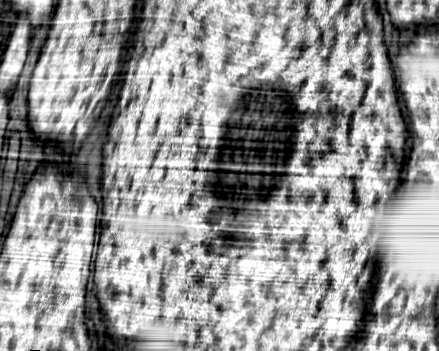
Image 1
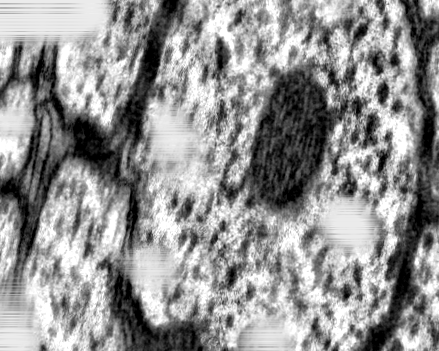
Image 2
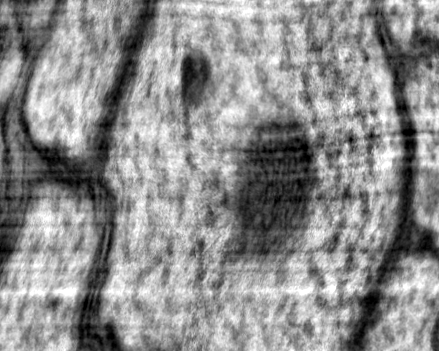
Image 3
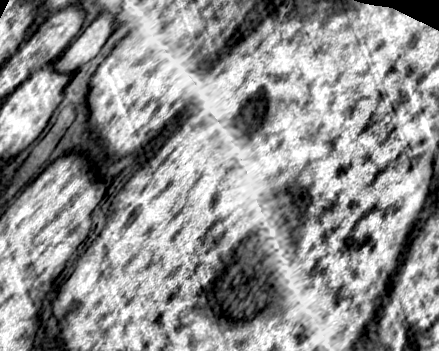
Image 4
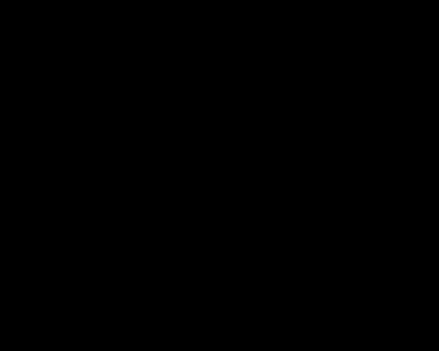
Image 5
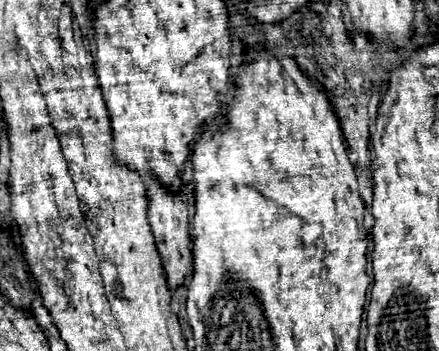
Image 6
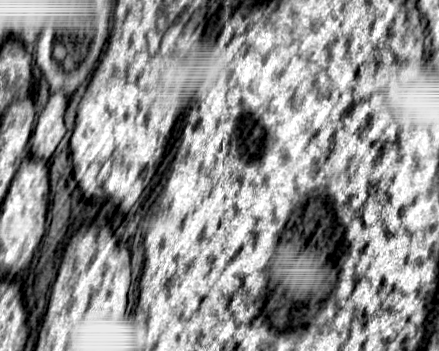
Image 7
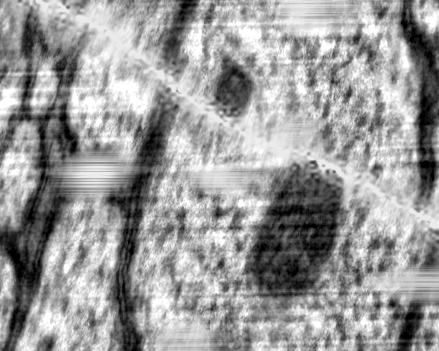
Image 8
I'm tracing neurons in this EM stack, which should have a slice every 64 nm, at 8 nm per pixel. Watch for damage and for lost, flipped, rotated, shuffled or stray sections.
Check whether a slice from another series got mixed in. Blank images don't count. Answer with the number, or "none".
6

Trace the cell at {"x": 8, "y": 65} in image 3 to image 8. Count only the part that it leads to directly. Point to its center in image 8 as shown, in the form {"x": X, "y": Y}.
{"x": 43, "y": 97}

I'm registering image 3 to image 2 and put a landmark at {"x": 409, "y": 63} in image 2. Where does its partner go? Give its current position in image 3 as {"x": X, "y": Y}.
{"x": 383, "y": 81}

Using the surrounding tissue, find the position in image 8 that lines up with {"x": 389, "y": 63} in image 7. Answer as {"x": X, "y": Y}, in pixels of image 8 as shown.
{"x": 368, "y": 12}

